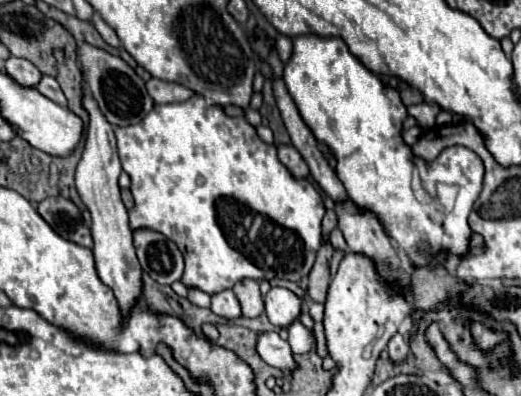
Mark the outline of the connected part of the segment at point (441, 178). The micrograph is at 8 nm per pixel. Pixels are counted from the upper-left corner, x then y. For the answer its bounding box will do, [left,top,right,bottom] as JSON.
[283,34,484,264]

